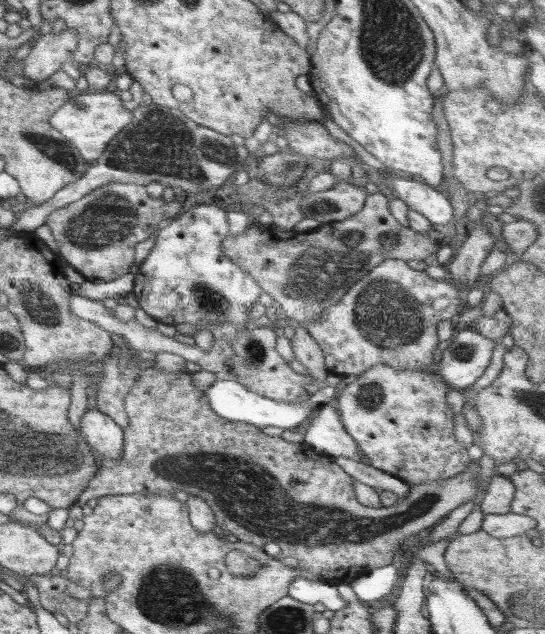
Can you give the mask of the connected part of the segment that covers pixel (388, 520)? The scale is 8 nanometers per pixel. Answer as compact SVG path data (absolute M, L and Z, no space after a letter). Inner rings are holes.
M154 366L143 370L139 374L136 383L130 389L130 392L125 396L124 408L130 420L130 426L123 428L123 437L125 438L124 460L122 462L116 462L116 460L110 460L110 458L99 459L98 471L92 480L88 480L88 487L84 489L84 492L82 492L82 495L80 495L78 501L76 501L76 506L84 507L89 500L120 494L159 495L160 497L164 497L174 495L177 490L184 491L187 494L190 493L190 495L204 500L210 505L219 531L226 530L226 532L229 532L232 536L236 536L238 540L252 544L263 550L268 542L274 542L274 544L278 544L278 548L280 548L280 554L273 557L275 560L282 562L286 557L293 557L298 560L301 570L312 573L313 578L318 576L322 581L332 581L336 584L348 583L366 571L376 570L381 567L391 568L394 554L398 551L399 544L401 544L405 538L411 534L424 534L443 517L446 517L447 514L450 514L455 508L458 508L458 505L462 506L462 504L466 502L473 502L474 496L478 495L478 486L476 485L478 485L480 470L477 465L473 465L452 478L446 478L444 482L427 481L426 483L420 483L418 485L408 485L408 497L400 499L394 506L380 507L379 509L364 506L356 501L354 493L355 479L340 469L340 466L335 462L334 458L316 453L312 446L308 446L308 444L304 442L296 444L296 442L289 442L278 436L266 436L266 434L261 431L261 428L256 428L256 426L249 425L246 422L228 421L227 419L221 418L219 414L216 414L210 408L208 399L204 396L204 393L194 386L189 372L162 372Z

